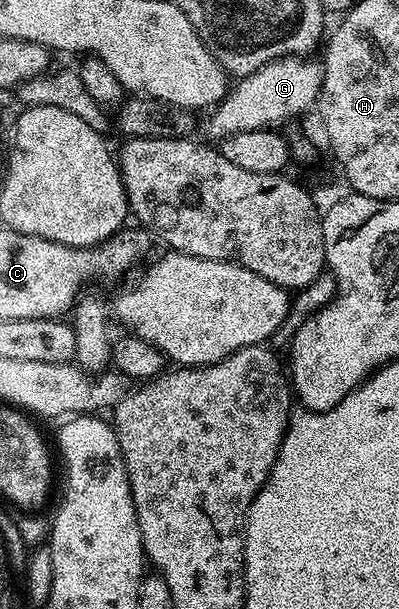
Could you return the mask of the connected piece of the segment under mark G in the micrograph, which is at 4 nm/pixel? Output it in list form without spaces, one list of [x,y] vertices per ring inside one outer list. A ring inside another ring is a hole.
[[[292,56],[278,58],[275,62],[265,64],[257,72],[242,75],[239,82],[228,89],[222,102],[210,111],[207,119],[202,119],[201,130],[211,140],[222,140],[228,134],[249,132],[250,130],[266,130],[278,127],[278,122],[293,118],[302,110],[307,110],[319,101],[321,84],[323,83],[323,64],[311,56]]]

